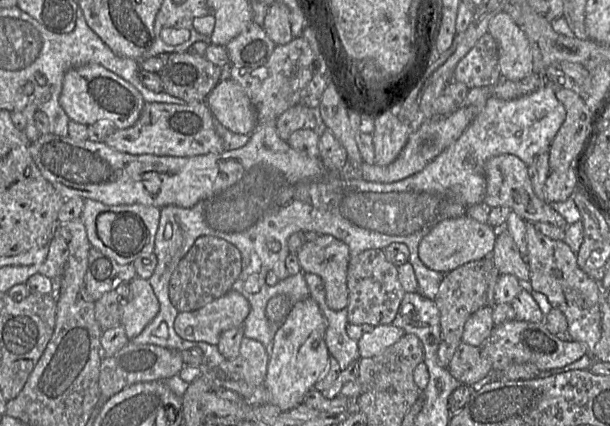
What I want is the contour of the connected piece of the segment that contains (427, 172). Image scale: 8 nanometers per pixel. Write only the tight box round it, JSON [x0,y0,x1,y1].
[130,85,565,351]

